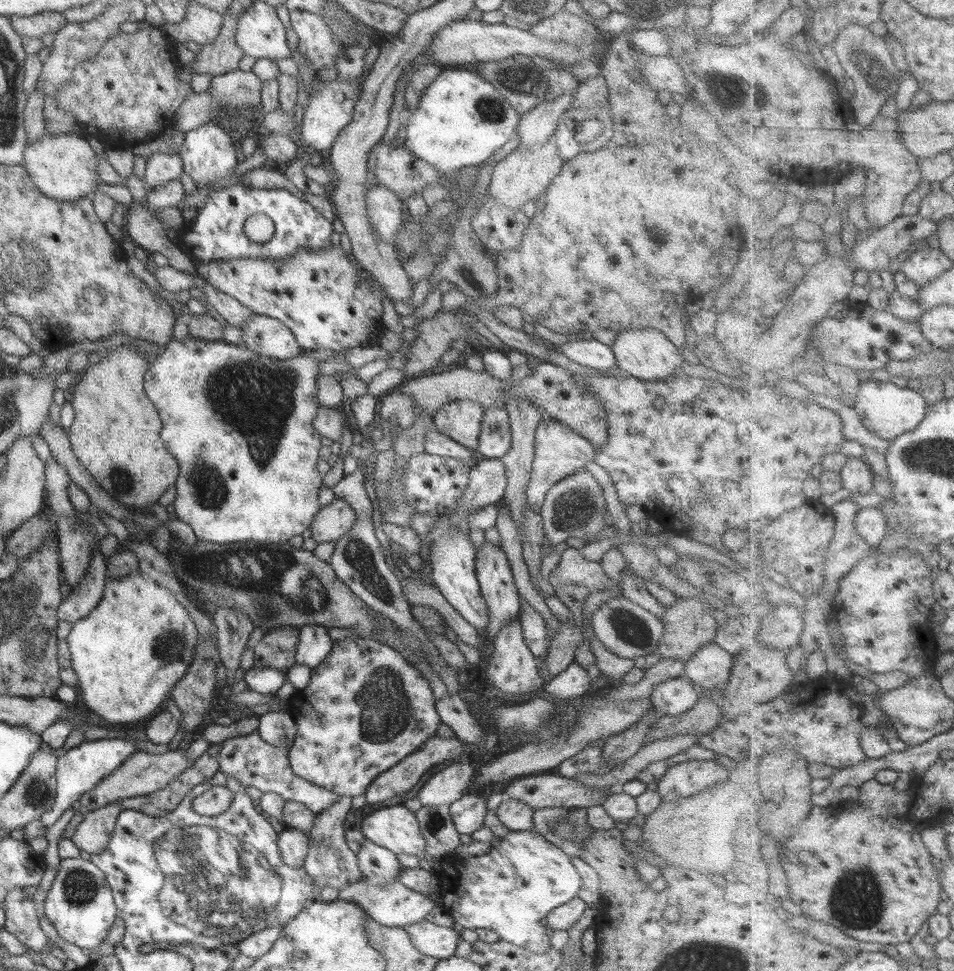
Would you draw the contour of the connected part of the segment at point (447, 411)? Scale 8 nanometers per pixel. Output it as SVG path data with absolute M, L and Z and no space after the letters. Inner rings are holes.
M471 400L443 404L434 414L434 428L466 448L477 450L485 408Z

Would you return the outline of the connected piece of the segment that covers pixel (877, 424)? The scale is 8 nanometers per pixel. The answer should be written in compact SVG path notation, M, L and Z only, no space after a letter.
M873 378L862 383L856 410L868 430L887 444L907 432L916 430L928 416L930 408L930 403L921 392L909 386L901 388L891 380L883 382Z

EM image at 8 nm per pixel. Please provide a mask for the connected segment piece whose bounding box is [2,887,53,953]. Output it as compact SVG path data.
M11 888L2 902L5 912L4 927L24 943L29 949L37 952L50 952L53 944L40 928L36 904L26 896L24 888Z

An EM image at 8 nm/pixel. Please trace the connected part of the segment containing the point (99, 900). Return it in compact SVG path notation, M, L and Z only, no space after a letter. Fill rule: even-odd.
M80 856L61 859L58 873L44 900L44 914L58 936L78 948L92 951L105 942L110 927L117 919L116 911L113 892L100 868Z

